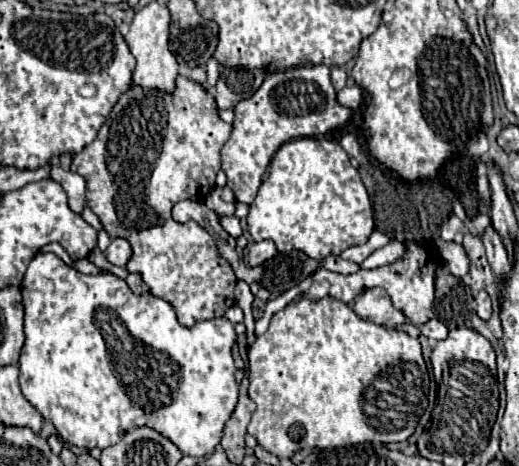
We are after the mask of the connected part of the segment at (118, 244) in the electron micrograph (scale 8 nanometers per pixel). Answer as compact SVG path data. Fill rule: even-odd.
M114 238L112 244L106 248L104 254L106 254L106 258L108 258L112 264L124 268L124 266L128 264L130 256L132 256L132 248L130 248L130 242L128 242L128 240L124 240L124 238Z

